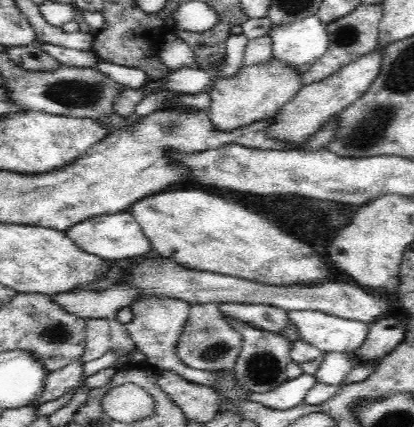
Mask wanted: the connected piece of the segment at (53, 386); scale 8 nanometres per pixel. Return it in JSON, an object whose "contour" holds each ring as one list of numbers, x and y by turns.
{"contour":[[81,359,71,362,69,366,55,370,54,373,48,373,46,376,42,393,34,404,43,404,43,402,51,402,61,398,63,394,67,394,70,390,78,390,84,385,85,374,82,373,84,363]]}

